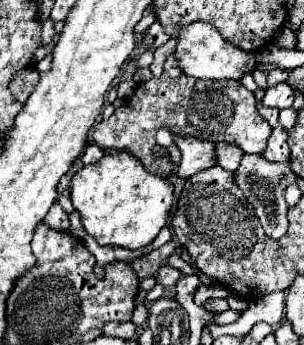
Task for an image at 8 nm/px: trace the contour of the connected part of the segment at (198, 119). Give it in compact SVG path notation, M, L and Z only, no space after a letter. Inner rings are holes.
M172 61L172 65L166 65L160 79L152 77L150 81L138 83L134 95L128 97L124 105L112 113L110 119L102 119L94 127L92 139L106 149L134 153L146 169L162 177L170 173L170 161L158 159L152 153L152 147L156 145L154 135L160 127L168 127L172 133L190 135L214 143L228 141L238 145L244 153L264 153L272 127L258 115L254 93L248 91L238 79L198 79L198 107L194 107L194 99L190 99L190 95L194 95L194 83L190 83L190 77L182 75L182 71Z

